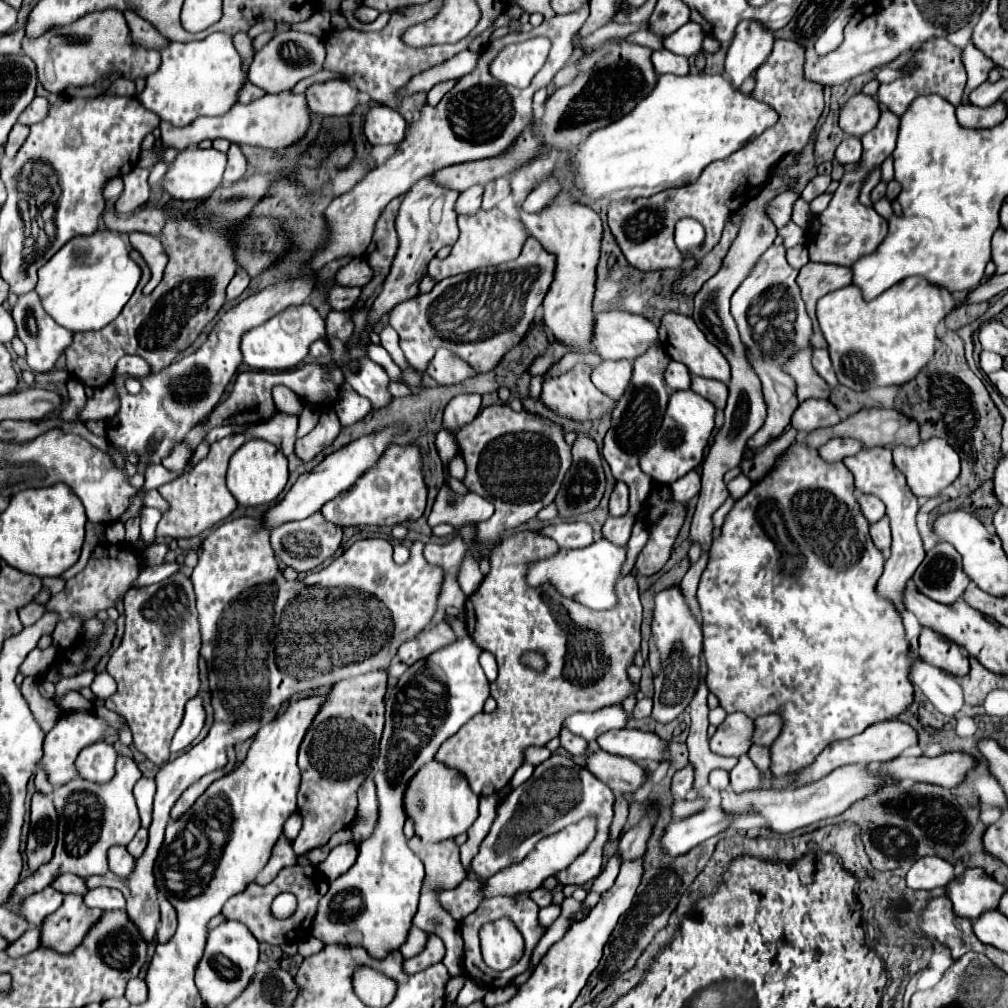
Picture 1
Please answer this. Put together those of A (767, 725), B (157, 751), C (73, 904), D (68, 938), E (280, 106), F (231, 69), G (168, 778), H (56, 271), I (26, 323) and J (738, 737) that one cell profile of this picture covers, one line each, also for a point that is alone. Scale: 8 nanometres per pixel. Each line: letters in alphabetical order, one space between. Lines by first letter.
A
B
C D
E
F
G
H
I
J

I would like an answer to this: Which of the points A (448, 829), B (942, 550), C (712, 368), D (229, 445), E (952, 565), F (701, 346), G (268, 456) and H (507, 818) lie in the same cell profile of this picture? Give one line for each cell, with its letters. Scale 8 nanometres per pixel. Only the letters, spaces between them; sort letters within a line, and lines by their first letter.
A
B E
C F
D
G
H

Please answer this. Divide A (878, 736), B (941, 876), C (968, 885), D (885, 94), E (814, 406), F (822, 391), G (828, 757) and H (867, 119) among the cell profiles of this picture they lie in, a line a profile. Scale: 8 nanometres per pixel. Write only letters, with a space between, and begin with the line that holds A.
A G
B
C
D
E
F
H

